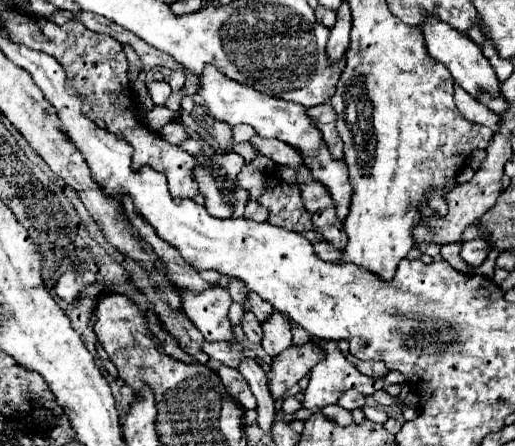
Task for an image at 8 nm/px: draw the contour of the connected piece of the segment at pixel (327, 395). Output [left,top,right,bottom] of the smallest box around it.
[303,337,383,411]

